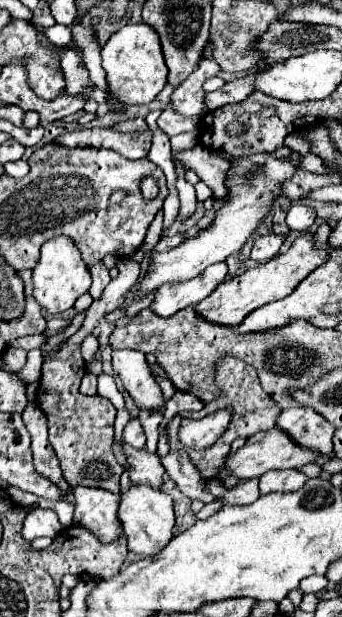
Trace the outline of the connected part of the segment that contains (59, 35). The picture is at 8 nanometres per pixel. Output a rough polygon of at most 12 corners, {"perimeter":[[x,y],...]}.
{"perimeter":[[54,25],[44,31],[54,45],[68,45],[70,27]]}

